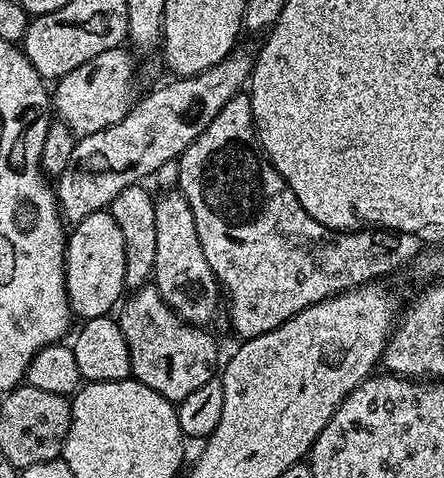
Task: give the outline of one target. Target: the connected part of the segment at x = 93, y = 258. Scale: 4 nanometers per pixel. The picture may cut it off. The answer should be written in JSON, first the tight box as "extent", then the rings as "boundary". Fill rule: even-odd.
{"extent":[63,210,125,320],"boundary":[[[107,210],[89,213],[72,228],[63,255],[67,302],[72,313],[83,320],[108,315],[110,308],[120,303],[119,294],[125,290],[125,238],[121,238],[121,229]]]}

